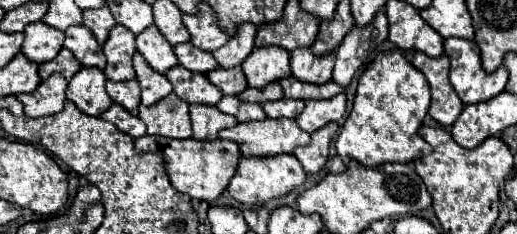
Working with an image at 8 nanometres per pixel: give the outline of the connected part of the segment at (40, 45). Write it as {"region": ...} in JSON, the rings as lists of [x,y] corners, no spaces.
{"region":[[[33,22],[25,28],[23,54],[35,64],[49,62],[63,48],[63,38],[61,30],[45,26],[45,22]]]}

